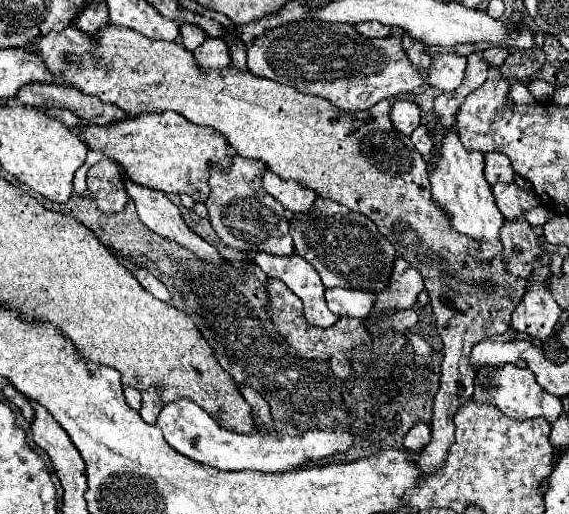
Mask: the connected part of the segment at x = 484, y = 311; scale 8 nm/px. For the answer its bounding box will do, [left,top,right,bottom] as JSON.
[34,25,550,473]

